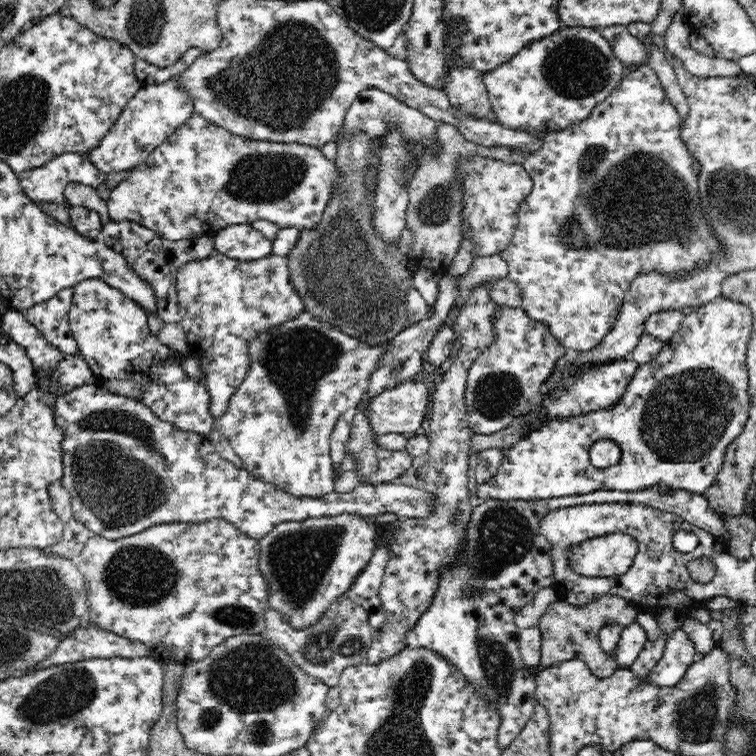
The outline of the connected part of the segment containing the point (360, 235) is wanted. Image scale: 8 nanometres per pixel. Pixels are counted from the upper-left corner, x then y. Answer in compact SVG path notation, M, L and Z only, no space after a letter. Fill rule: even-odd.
M364 131L337 142L335 162L340 178L336 194L332 194L320 224L312 231L301 231L287 259L291 286L302 298L305 312L372 346L391 343L408 326L406 294L413 283L406 256L396 244L381 242L371 228L373 202L364 198L368 188L363 184L364 168L360 168L364 159L372 156L368 142Z

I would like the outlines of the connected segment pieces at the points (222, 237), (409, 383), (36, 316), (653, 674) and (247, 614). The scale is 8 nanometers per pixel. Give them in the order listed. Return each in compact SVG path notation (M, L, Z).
M250 223L233 224L212 235L215 248L236 260L260 260L270 256L272 241Z
M406 380L396 388L388 388L382 394L372 398L369 403L368 416L371 420L372 431L382 436L386 433L402 433L413 435L419 433L422 422L428 412L428 403L431 402L429 387L415 380Z
M64 288L51 300L36 304L25 312L25 316L36 325L48 343L66 354L80 353L76 340L71 335L69 310L72 305L74 290Z
M676 630L668 636L664 656L650 670L646 679L660 688L676 686L684 679L684 674L695 662L697 654L695 644L686 631Z
M223 519L208 520L204 523L170 523L158 524L146 528L146 530L134 534L132 536L124 536L118 540L108 540L101 536L93 536L88 539L86 547L72 561L77 570L83 576L85 582L85 594L88 605L90 622L92 625L101 629L115 632L124 638L140 641L144 643L152 651L151 656L161 661L172 660L182 663L199 661L208 654L217 644L224 642L229 636L238 636L243 634L260 635L265 628L264 612L268 610L269 603L267 596L269 595L268 583L265 582L264 576L257 570L257 560L260 554L260 542L254 538L250 538L237 530L233 524Z

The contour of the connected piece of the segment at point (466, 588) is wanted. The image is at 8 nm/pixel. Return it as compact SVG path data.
M653 485L636 492L600 490L584 495L568 495L549 499L496 500L491 498L485 499L484 503L473 508L472 518L466 528L462 560L456 564L448 564L448 567L440 572L436 596L427 612L424 612L420 620L416 622L414 632L417 634L421 648L433 652L439 658L447 660L451 666L455 666L457 672L469 684L475 686L475 692L479 694L479 698L484 698L484 703L495 706L495 712L499 714L497 746L502 751L510 747L524 725L532 718L536 702L535 694L533 694L536 688L534 668L526 668L522 660L519 651L520 630L514 624L514 615L532 601L538 590L552 587L554 584L551 562L552 544L549 544L539 532L540 519L547 512L557 508L581 504L634 502L681 516L690 524L695 524L716 537L723 538L728 533L723 521L724 516L717 514L709 507L708 499L703 494L678 489L669 492L670 489L672 488L664 485Z

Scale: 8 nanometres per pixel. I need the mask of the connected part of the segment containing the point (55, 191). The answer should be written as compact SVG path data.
M63 152L52 157L46 164L38 168L28 169L19 175L19 183L31 200L35 202L53 202L54 204L66 204L64 189L69 182L92 186L95 189L106 180L106 173L100 172L99 168L89 159L88 153Z

